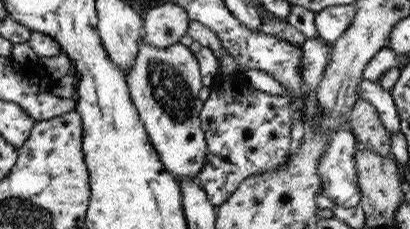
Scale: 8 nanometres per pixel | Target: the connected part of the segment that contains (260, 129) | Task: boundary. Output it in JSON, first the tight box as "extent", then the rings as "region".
{"extent":[188,20,294,206],"region":[[[190,20],[188,36],[194,42],[209,48],[220,60],[219,73],[214,77],[207,95],[205,109],[200,117],[208,146],[205,164],[197,176],[197,183],[204,188],[214,206],[229,200],[237,186],[253,174],[281,169],[290,154],[290,128],[294,112],[290,100],[282,95],[266,94],[245,78],[242,65],[222,48],[216,34],[201,22]]]}

